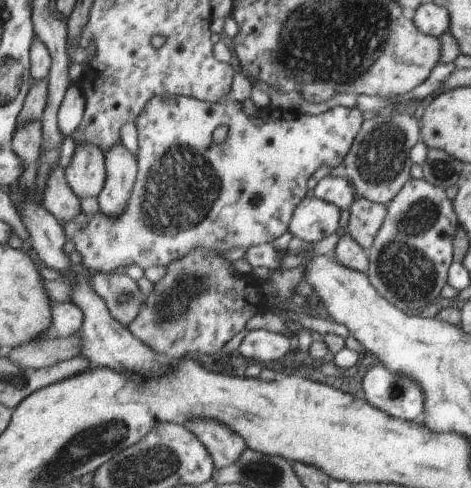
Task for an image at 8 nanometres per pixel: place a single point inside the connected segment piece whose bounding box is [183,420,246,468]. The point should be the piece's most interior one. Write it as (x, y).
(224, 446)

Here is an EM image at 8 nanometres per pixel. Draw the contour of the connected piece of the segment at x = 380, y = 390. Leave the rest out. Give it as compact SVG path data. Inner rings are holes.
M375 363L362 377L364 399L391 417L413 421L423 412L426 395L407 375L387 370L383 363Z

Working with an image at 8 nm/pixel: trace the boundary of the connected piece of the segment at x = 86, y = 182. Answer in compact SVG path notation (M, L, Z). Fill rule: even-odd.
M87 141L75 145L71 159L64 168L64 177L76 197L97 197L106 180L105 155L102 150Z

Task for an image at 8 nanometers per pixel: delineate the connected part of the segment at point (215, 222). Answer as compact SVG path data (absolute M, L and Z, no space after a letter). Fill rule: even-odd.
M163 95L151 97L149 102L141 114L135 118L136 126L136 175L133 181L129 196L127 197L124 209L118 217L110 217L104 215L101 211L93 214L79 211L70 221L62 224L64 240L73 242L74 250L81 256L80 262L83 266L93 273L114 273L116 268L125 266L133 266L136 264L145 270L151 266L166 266L170 261L182 257L185 253L189 253L195 247L208 251L222 251L230 248L250 247L251 242L259 242L260 244L269 243L273 239L281 236L288 230L290 218L297 206L298 202L304 197L306 186L305 182L319 166L337 166L349 150L353 139L359 127L363 122L361 113L355 107L346 108L339 105L333 105L329 110L318 115L309 115L296 112L295 110L287 110L285 108L258 108L252 114L245 114L241 103L235 99L223 99L222 101L205 102L199 99L191 99L183 95L167 95L163 100ZM217 126L225 126L227 128L226 136L223 142L218 145L211 141L211 132Z

